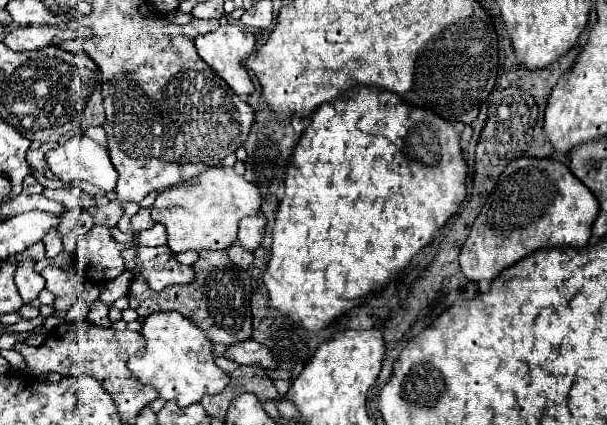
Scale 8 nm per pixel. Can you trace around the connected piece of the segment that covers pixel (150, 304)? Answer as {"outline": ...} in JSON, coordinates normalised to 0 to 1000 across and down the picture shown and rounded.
{"outline":[[[331,588],[328,612],[318,621],[318,635],[318,664],[305,673],[275,673],[265,687],[245,682],[236,654],[219,654],[213,673],[213,720],[236,748],[252,734],[292,729],[308,744],[325,772],[331,772],[344,800],[371,814],[414,795],[414,645],[387,626],[377,612],[374,588]]]}

